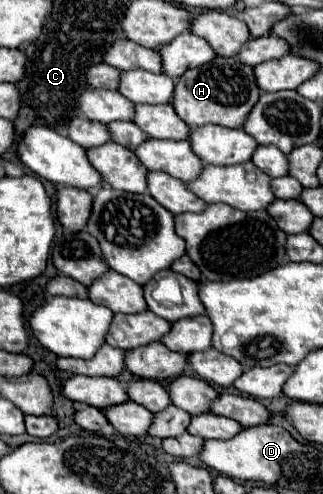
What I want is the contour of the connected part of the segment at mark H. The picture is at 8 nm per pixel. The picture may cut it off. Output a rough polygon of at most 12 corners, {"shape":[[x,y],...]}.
{"shape":[[216,56],[188,70],[172,106],[192,128],[242,128],[262,90]]}

